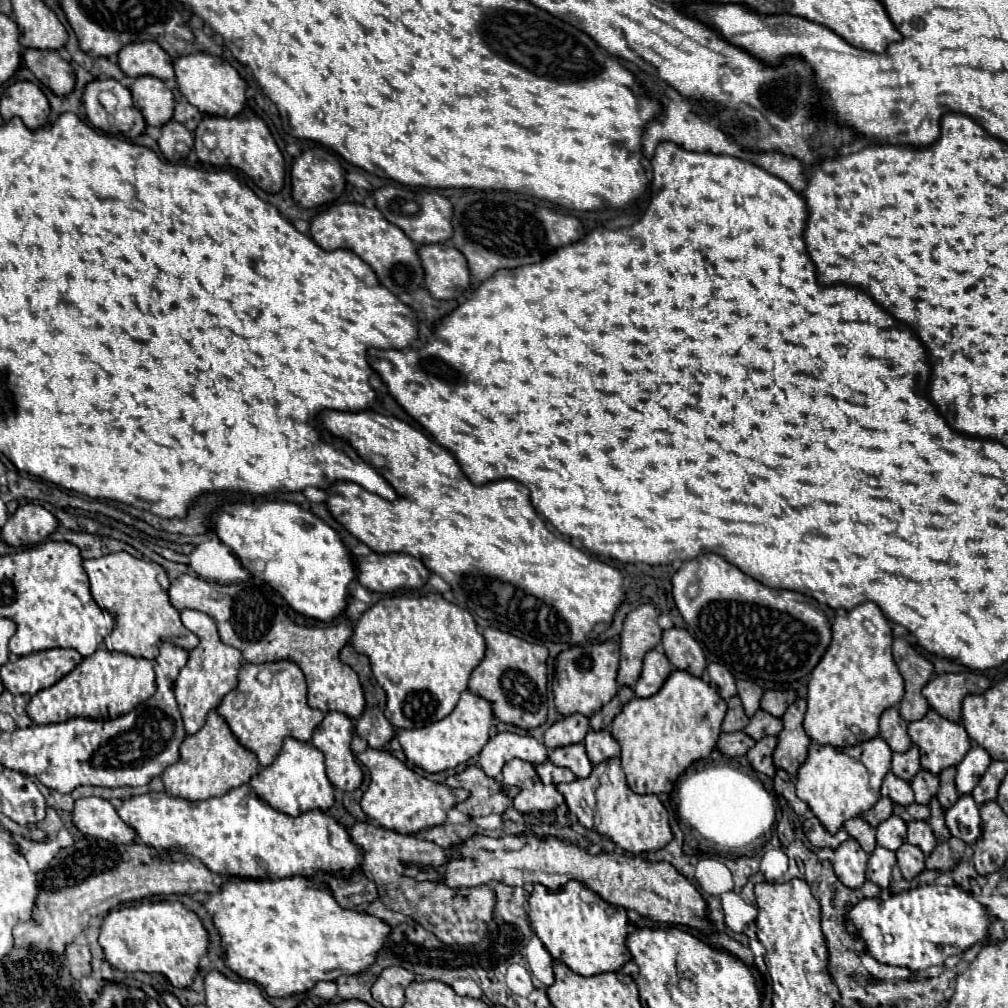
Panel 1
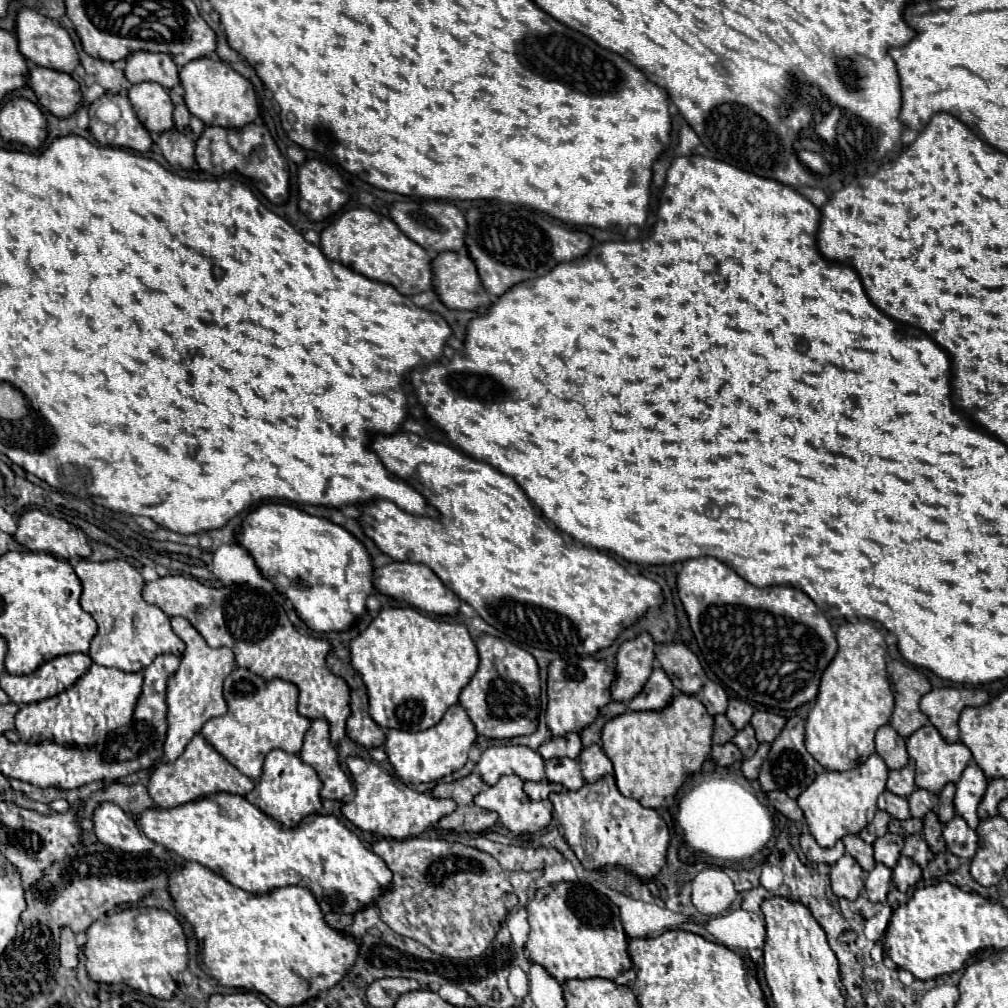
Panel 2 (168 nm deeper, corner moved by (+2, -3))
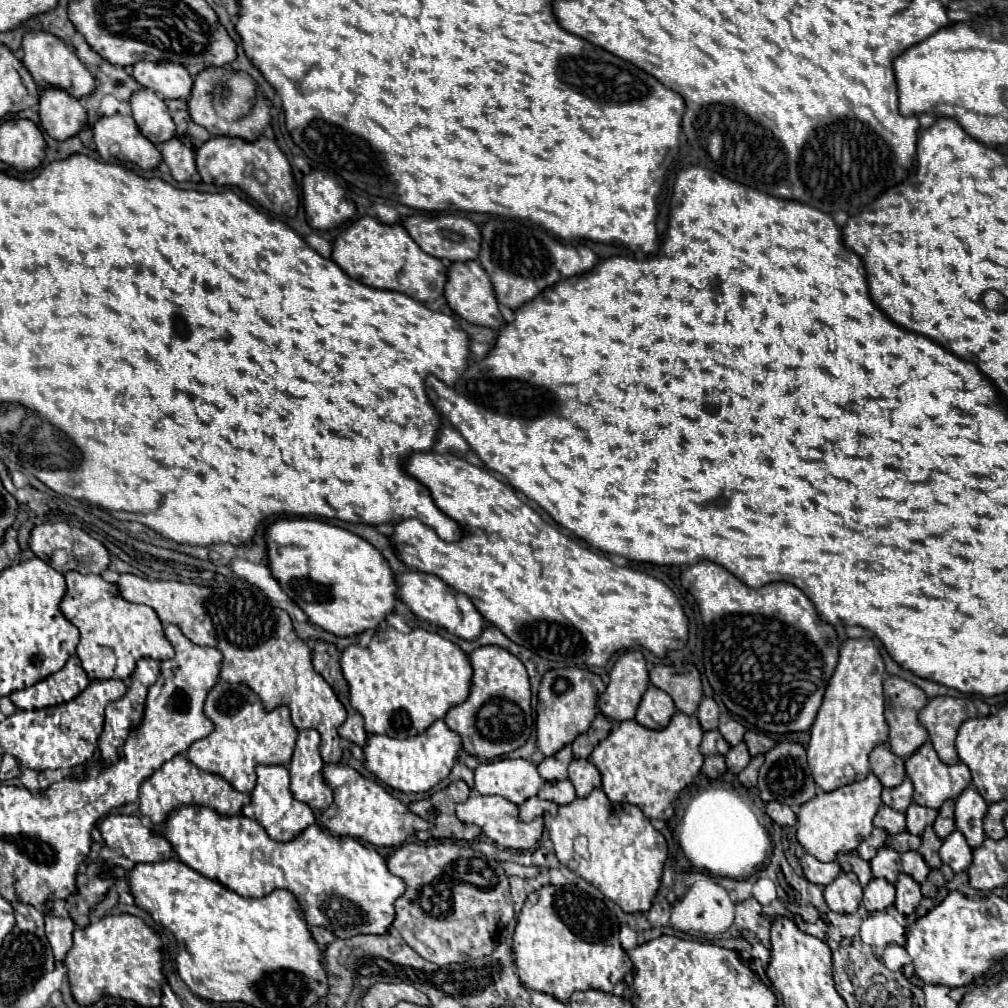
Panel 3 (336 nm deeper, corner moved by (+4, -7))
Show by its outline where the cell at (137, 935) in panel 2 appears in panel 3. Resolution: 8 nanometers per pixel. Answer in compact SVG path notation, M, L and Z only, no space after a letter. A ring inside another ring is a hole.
M109 915L85 929L75 929L73 947L63 961L73 999L89 1007L101 997L111 995L135 1001L141 1007L159 1007L163 985L161 945L165 943L165 937L159 937L133 915Z

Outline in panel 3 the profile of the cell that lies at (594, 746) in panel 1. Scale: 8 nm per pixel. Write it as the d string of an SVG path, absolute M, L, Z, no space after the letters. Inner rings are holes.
M573 759L569 765L569 781L575 787L577 797L587 797L593 789L601 787L601 775L597 773L597 769L591 765L589 759L585 761L577 761Z

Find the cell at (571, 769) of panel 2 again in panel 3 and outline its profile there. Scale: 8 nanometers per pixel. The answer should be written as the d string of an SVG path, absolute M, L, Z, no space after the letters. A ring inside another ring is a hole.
M557 781L557 783L545 783L543 789L539 791L539 797L545 801L553 801L557 805L571 803L575 799L575 789L571 781Z

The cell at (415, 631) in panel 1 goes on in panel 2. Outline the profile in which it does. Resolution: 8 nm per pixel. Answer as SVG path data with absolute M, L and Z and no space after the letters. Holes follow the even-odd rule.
M387 607L369 627L357 635L351 645L351 665L361 673L369 693L369 713L381 729L425 731L437 725L445 711L459 701L461 689L471 681L479 665L477 647L463 623L447 623L433 619L413 607Z

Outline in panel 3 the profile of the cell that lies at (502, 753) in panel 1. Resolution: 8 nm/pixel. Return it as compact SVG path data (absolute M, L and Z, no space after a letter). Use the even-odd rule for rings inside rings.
M497 759L475 769L475 789L479 795L501 795L515 805L535 797L543 783L537 767L527 759Z

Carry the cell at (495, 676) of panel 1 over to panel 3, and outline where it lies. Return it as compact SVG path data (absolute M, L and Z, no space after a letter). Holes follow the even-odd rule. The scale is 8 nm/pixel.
M487 645L471 653L471 691L467 701L449 709L443 717L445 725L461 737L461 745L469 755L483 759L503 757L519 747L523 747L531 735L531 687L525 665L509 651Z

